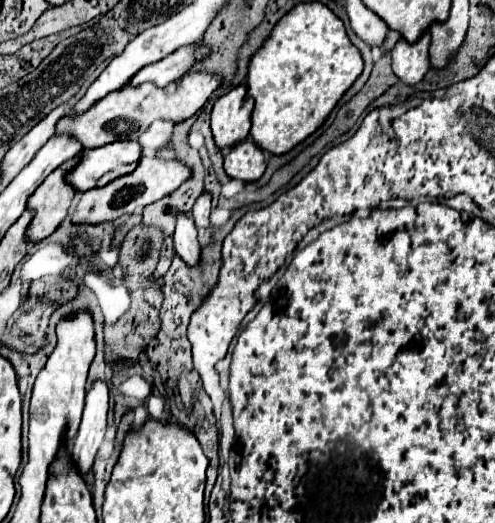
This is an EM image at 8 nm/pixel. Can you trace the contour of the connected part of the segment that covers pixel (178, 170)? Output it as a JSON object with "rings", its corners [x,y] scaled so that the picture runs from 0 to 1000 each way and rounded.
{"rings":[[[285,298],[277,321],[265,333],[240,337],[236,344],[228,344],[228,352],[212,352],[212,359],[188,359],[180,367],[168,367],[164,386],[147,409],[147,424],[180,424],[180,428],[200,428],[212,421],[228,421],[240,417],[248,409],[265,409],[277,394],[297,394],[309,390],[317,382],[325,382],[325,375],[337,375],[341,367],[354,367],[370,348],[378,348],[386,337],[386,321],[378,314],[370,314],[366,306],[349,302],[349,306],[333,306],[321,298]]]}

